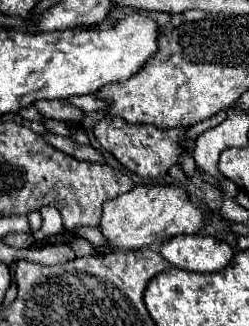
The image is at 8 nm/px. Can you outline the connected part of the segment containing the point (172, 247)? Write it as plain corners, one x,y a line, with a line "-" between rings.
197,233
197,235
173,237
161,247
161,255
179,269
197,273
215,273
231,263
233,249
211,235

